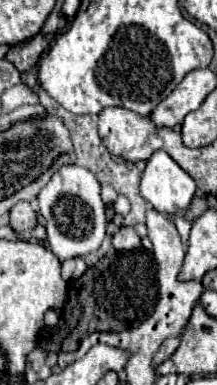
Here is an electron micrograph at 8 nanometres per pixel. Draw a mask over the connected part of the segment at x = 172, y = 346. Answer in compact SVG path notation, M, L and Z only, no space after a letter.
M172 336L172 338L166 338L164 342L162 342L162 346L160 346L160 350L156 352L156 356L154 356L154 366L158 366L158 364L162 364L166 358L170 358L172 354L174 354L174 350L178 348L178 344L180 344L180 336Z

